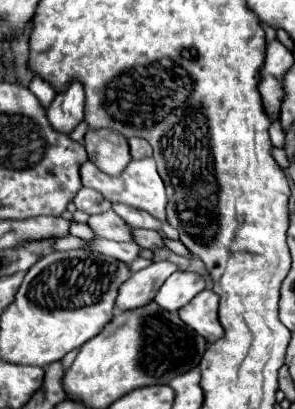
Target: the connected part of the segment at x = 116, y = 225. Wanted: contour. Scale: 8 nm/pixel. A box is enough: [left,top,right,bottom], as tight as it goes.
[87,210,131,242]

